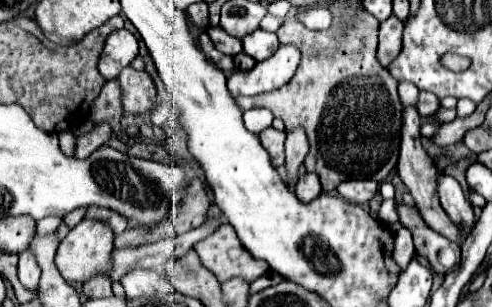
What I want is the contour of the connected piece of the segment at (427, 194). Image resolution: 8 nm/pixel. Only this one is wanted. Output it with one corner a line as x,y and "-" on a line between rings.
405,108
403,128
401,128
401,152
399,152
399,162
397,162
397,174
401,176
401,180
405,182
405,186
411,190
415,206
419,208
423,220
435,232
439,232
445,238
461,244
461,234
459,234
457,226
453,226
453,222
449,222
449,216
443,212
443,208
439,204
439,194
437,194
437,176
439,176
439,170
437,170
433,158
421,146
419,128
421,128
421,116
417,114
417,110
415,108

